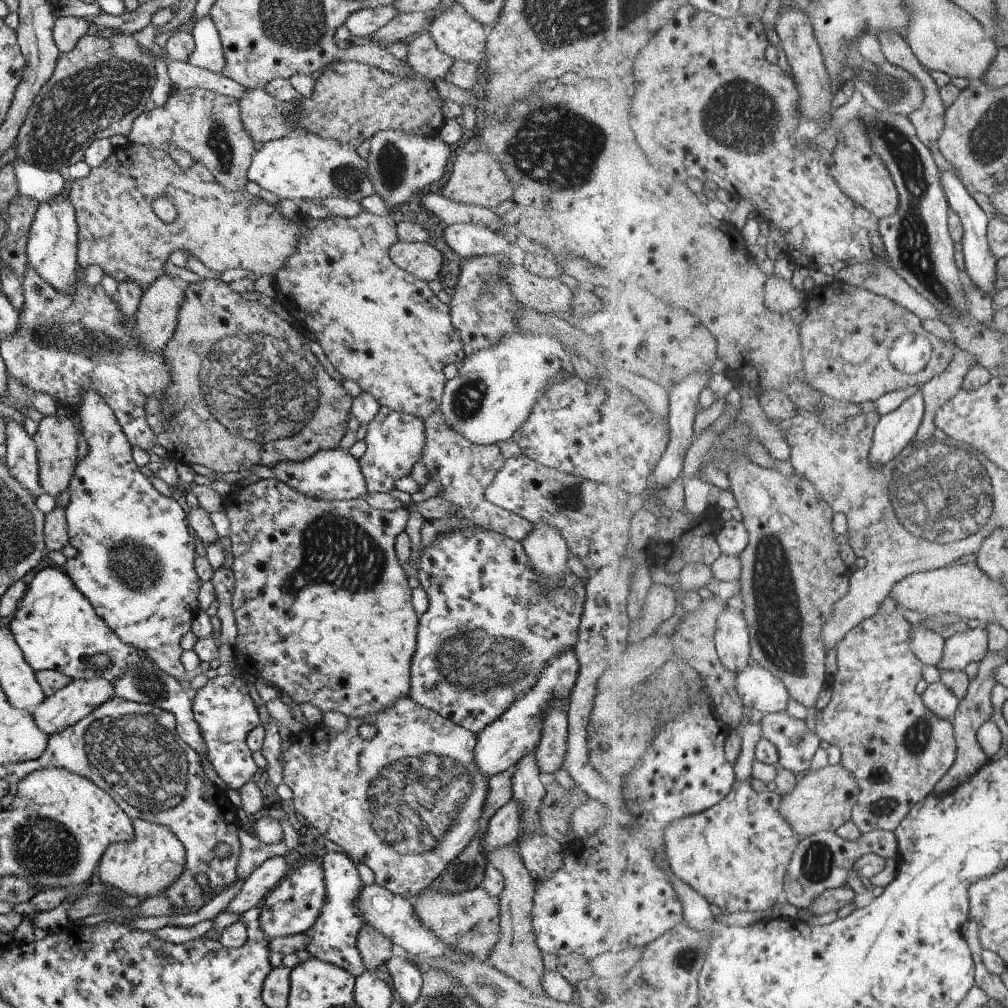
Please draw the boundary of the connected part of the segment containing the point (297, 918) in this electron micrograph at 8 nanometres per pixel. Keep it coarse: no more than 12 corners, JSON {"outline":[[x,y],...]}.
{"outline":[[317,855],[260,902],[267,938],[303,934],[325,902]]}

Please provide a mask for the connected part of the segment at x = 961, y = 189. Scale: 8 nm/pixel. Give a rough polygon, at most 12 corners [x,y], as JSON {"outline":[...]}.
{"outline":[[951,170],[940,171],[964,228],[966,275],[993,295],[999,259],[988,239],[992,216]]}

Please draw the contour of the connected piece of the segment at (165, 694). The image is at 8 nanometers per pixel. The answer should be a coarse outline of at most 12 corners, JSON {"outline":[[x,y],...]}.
{"outline":[[139,655],[112,683],[115,696],[173,714],[177,736],[206,746],[190,692]]}

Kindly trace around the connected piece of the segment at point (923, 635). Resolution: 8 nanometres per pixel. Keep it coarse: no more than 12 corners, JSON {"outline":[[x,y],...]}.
{"outline":[[932,629],[911,630],[913,652],[926,664],[937,667],[946,640]]}

